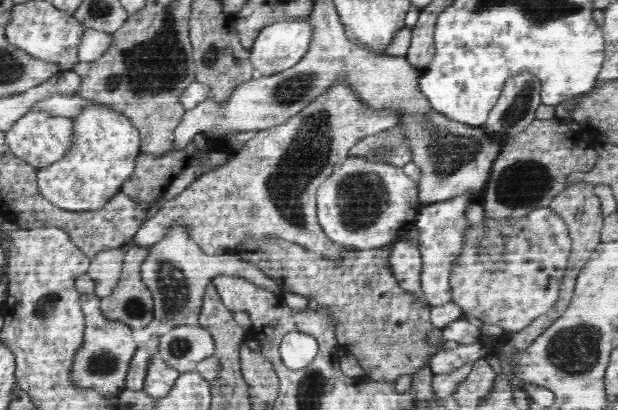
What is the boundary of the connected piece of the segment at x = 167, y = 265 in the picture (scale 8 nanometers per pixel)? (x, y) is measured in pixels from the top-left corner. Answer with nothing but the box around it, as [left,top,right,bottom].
[142,222,283,322]

